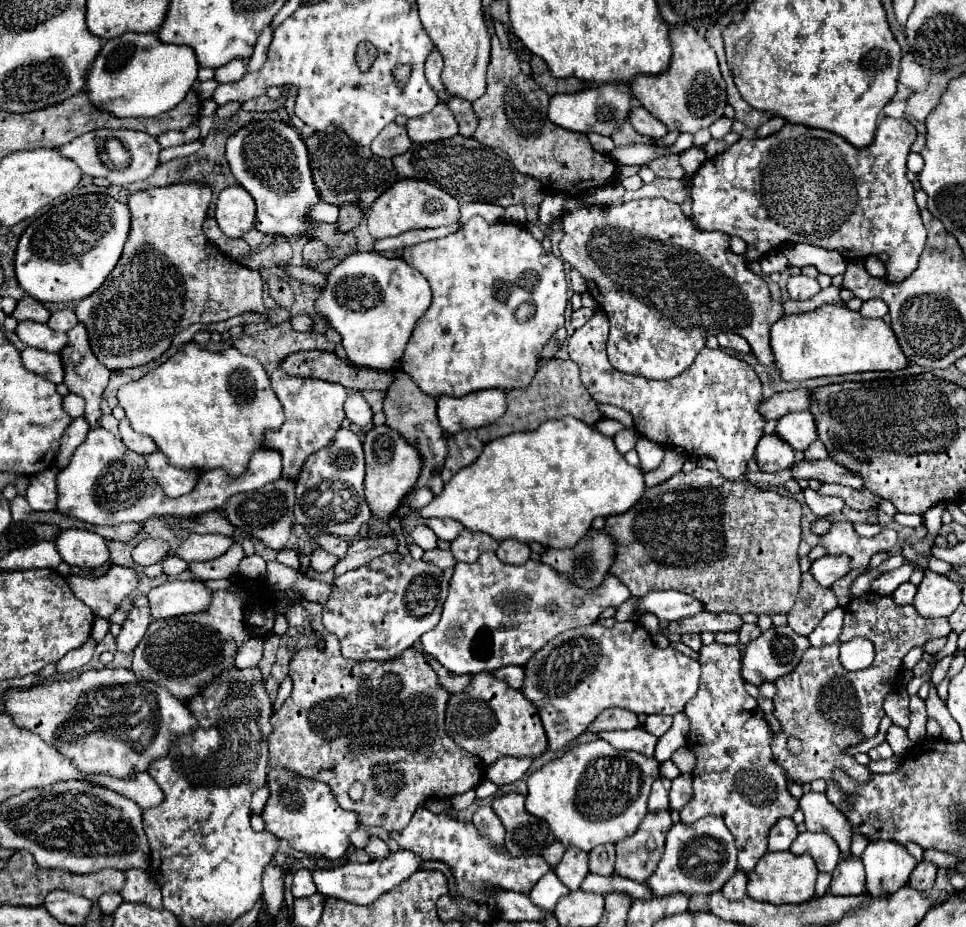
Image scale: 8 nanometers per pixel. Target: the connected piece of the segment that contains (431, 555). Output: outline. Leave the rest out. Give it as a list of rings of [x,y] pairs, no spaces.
[[[439,548],[425,552],[425,554],[423,554],[423,560],[435,564],[435,566],[441,568],[441,570],[453,568],[453,564],[455,564],[455,558],[451,556],[451,552],[449,552],[449,550],[439,550]]]

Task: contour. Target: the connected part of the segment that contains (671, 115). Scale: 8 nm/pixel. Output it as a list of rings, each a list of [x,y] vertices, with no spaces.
[[[683,24],[671,28],[669,42],[673,50],[669,68],[661,74],[635,76],[631,80],[631,92],[643,104],[643,108],[659,118],[669,130],[695,134],[723,116],[723,108],[727,104],[725,80],[719,72],[713,48],[703,36],[697,34],[693,26]]]

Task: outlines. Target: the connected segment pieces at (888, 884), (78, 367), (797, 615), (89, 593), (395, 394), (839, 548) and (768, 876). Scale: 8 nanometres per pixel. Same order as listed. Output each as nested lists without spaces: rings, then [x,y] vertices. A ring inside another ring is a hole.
[[[893,840],[869,842],[861,860],[867,872],[867,892],[875,898],[891,896],[903,888],[917,866],[917,860],[905,850],[905,846]]]
[[[81,322],[75,328],[71,328],[71,332],[67,332],[67,336],[69,336],[69,344],[61,352],[63,366],[65,366],[65,384],[67,384],[71,394],[77,394],[77,396],[85,398],[85,414],[83,414],[83,418],[89,422],[91,428],[97,428],[99,420],[101,420],[99,402],[101,402],[101,394],[103,394],[103,390],[105,390],[105,386],[109,382],[111,370],[107,370],[103,364],[99,364],[99,360],[91,352],[87,330],[85,330],[85,326]]]
[[[803,574],[803,582],[801,582],[801,592],[799,592],[799,602],[795,604],[795,608],[791,610],[789,618],[789,626],[803,636],[809,636],[817,624],[821,622],[821,618],[831,612],[833,608],[837,608],[837,598],[835,594],[827,588],[819,588],[813,580],[811,574]]]
[[[111,566],[105,576],[99,578],[81,578],[81,576],[65,576],[73,594],[83,600],[95,616],[109,618],[119,602],[127,598],[137,586],[139,576],[133,568]]]
[[[395,370],[393,372],[393,384],[385,390],[385,398],[383,398],[383,412],[387,418],[387,426],[395,432],[399,432],[399,436],[411,444],[423,462],[423,470],[413,486],[413,490],[417,488],[429,488],[431,478],[441,472],[443,462],[445,462],[445,450],[447,450],[447,436],[439,426],[437,420],[437,400],[425,392],[419,390],[419,386],[411,380],[411,376],[403,370]]]
[[[837,522],[831,526],[827,534],[821,536],[821,546],[827,550],[827,554],[835,556],[849,556],[849,566],[851,570],[863,568],[869,564],[869,560],[877,552],[887,552],[895,546],[897,542],[897,532],[885,528],[881,534],[873,538],[863,538],[855,532],[853,522]]]
[[[767,852],[757,866],[749,872],[747,894],[753,900],[763,900],[771,904],[801,904],[803,900],[811,900],[815,896],[815,880],[817,880],[815,860],[807,854],[795,856],[793,852]]]

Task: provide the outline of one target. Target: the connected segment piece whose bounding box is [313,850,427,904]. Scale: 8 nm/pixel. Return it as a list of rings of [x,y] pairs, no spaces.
[[[399,850],[393,852],[391,856],[387,856],[385,860],[375,860],[375,862],[367,862],[367,864],[357,864],[357,862],[347,862],[339,868],[329,868],[329,870],[315,870],[313,872],[313,880],[317,884],[317,890],[325,896],[333,896],[333,898],[341,898],[353,904],[371,904],[373,900],[377,900],[383,892],[395,888],[397,884],[401,884],[403,880],[407,880],[413,872],[421,870],[421,866],[427,860],[423,856],[417,856],[411,850]]]

